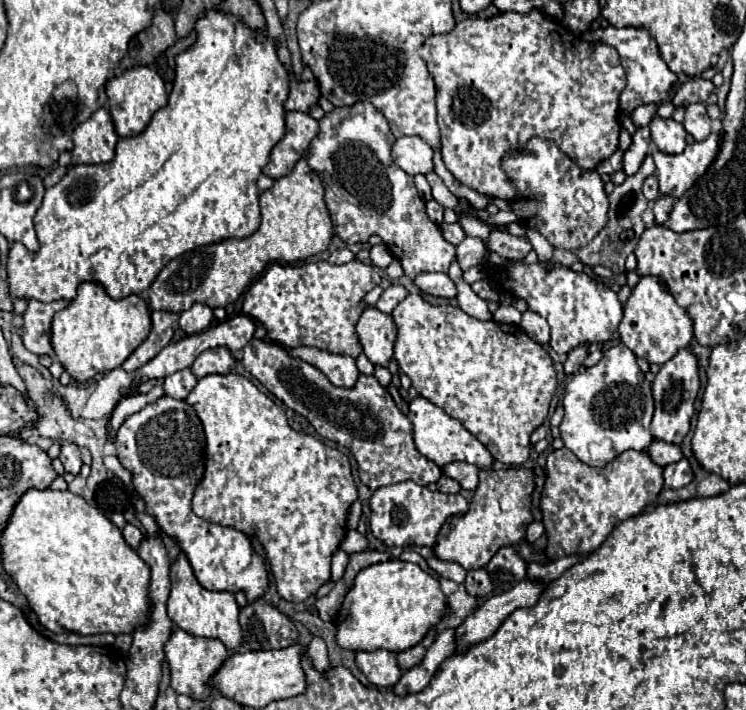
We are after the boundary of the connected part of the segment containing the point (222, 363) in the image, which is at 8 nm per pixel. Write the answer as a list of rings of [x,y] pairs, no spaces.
[[[214,348],[214,350],[202,352],[194,360],[190,370],[196,378],[208,376],[208,374],[228,374],[234,370],[234,362],[236,360],[234,360],[232,352],[228,352],[226,348]]]

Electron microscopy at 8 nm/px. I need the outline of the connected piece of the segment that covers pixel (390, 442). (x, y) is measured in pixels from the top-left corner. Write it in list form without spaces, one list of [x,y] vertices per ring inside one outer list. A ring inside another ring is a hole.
[[[252,338],[242,348],[244,368],[282,400],[296,414],[308,418],[314,430],[352,452],[358,462],[362,484],[376,490],[386,484],[416,480],[416,484],[432,484],[442,476],[442,470],[422,456],[412,438],[412,422],[398,410],[390,392],[380,386],[374,376],[360,374],[352,388],[338,388],[312,364],[292,358],[290,352],[270,340]]]

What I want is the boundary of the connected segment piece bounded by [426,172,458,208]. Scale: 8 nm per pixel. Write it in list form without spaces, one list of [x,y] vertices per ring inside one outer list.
[[[430,172],[428,176],[426,176],[426,180],[428,180],[428,184],[430,184],[430,188],[432,188],[432,196],[434,196],[434,200],[438,202],[438,204],[442,204],[444,208],[456,208],[456,196],[444,186],[444,182],[434,174],[434,172]]]

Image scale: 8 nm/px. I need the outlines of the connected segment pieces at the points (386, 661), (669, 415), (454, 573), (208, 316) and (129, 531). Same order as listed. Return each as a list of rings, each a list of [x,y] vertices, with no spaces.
[[[358,650],[356,664],[364,672],[364,676],[380,688],[394,686],[396,680],[400,680],[400,676],[402,676],[396,656],[388,650],[372,650],[372,652]]]
[[[682,348],[674,358],[670,358],[660,372],[656,374],[656,380],[652,382],[652,392],[654,392],[654,418],[650,424],[650,432],[656,440],[670,442],[670,444],[680,444],[684,436],[690,430],[690,420],[694,416],[694,400],[700,388],[700,378],[698,378],[698,362],[696,356],[690,352],[690,348]]]
[[[432,556],[432,558],[428,558],[428,566],[440,578],[448,578],[448,580],[454,580],[454,582],[464,582],[464,578],[466,578],[466,570],[456,562],[444,562],[444,560],[438,560],[438,558]]]
[[[196,302],[190,310],[184,310],[180,314],[180,328],[186,334],[202,332],[210,324],[212,324],[212,308],[206,306],[206,304],[202,304],[202,302]]]
[[[126,524],[126,526],[122,528],[122,534],[124,534],[124,540],[126,540],[134,550],[140,546],[140,536],[142,536],[142,532],[140,532],[134,524]]]

